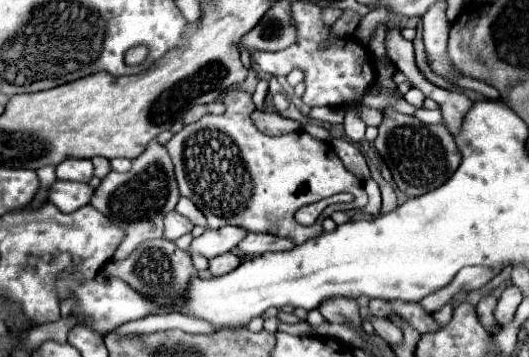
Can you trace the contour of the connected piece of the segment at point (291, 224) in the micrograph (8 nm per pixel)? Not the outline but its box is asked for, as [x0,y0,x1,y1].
[165,88,367,244]

